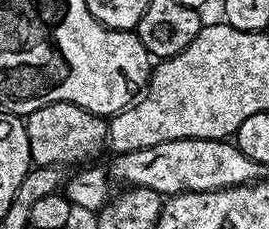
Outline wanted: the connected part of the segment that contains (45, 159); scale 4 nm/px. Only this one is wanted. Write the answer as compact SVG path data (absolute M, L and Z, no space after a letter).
M50 104L25 116L31 162L35 166L79 164L98 154L107 144L108 121L76 104Z

